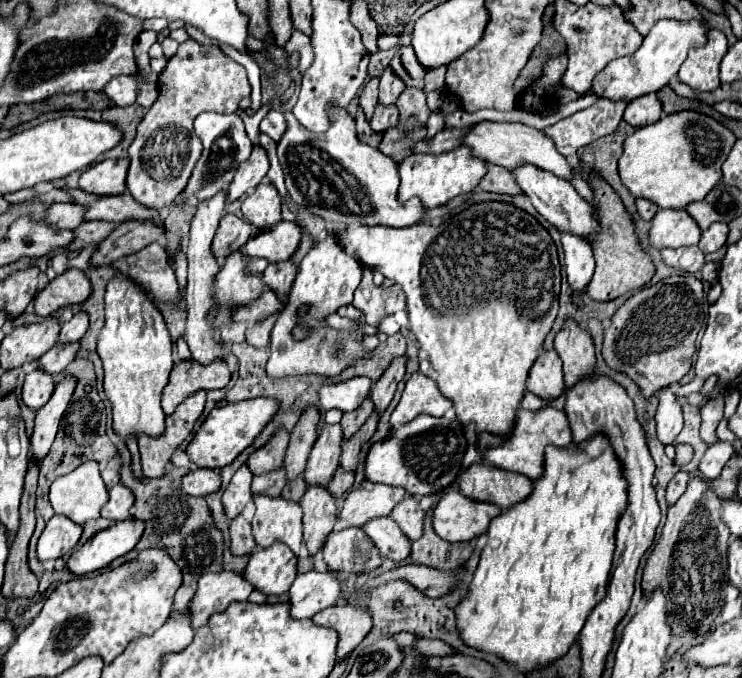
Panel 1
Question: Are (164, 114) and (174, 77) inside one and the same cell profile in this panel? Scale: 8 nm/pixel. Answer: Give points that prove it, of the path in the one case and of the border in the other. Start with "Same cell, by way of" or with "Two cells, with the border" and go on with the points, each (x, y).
Same cell, by way of (179, 106)

